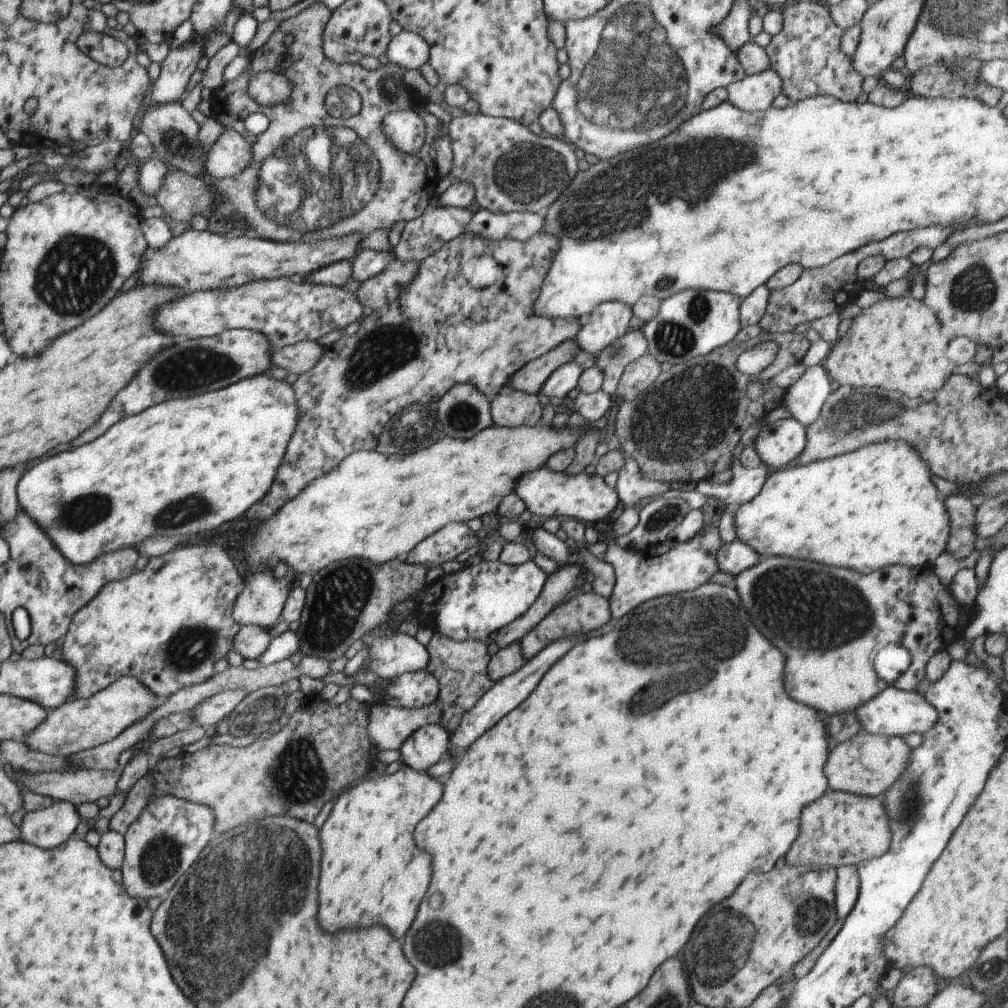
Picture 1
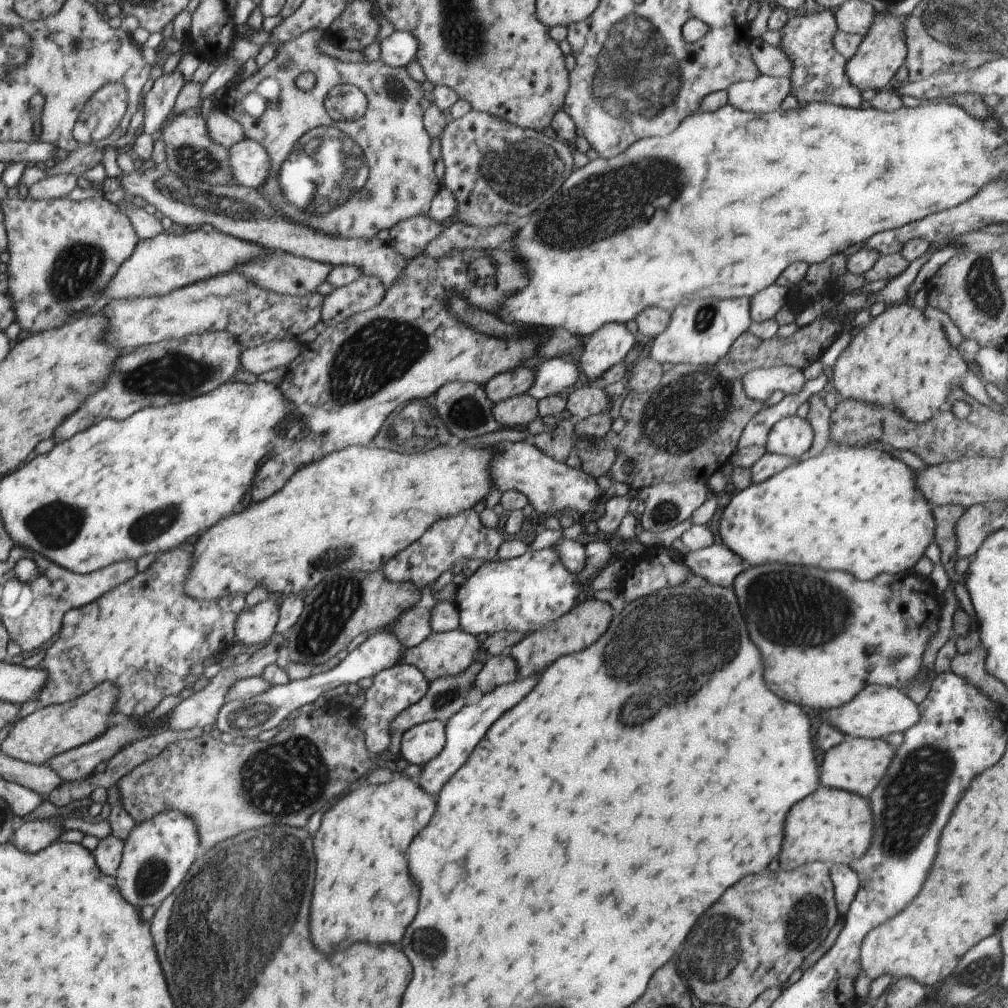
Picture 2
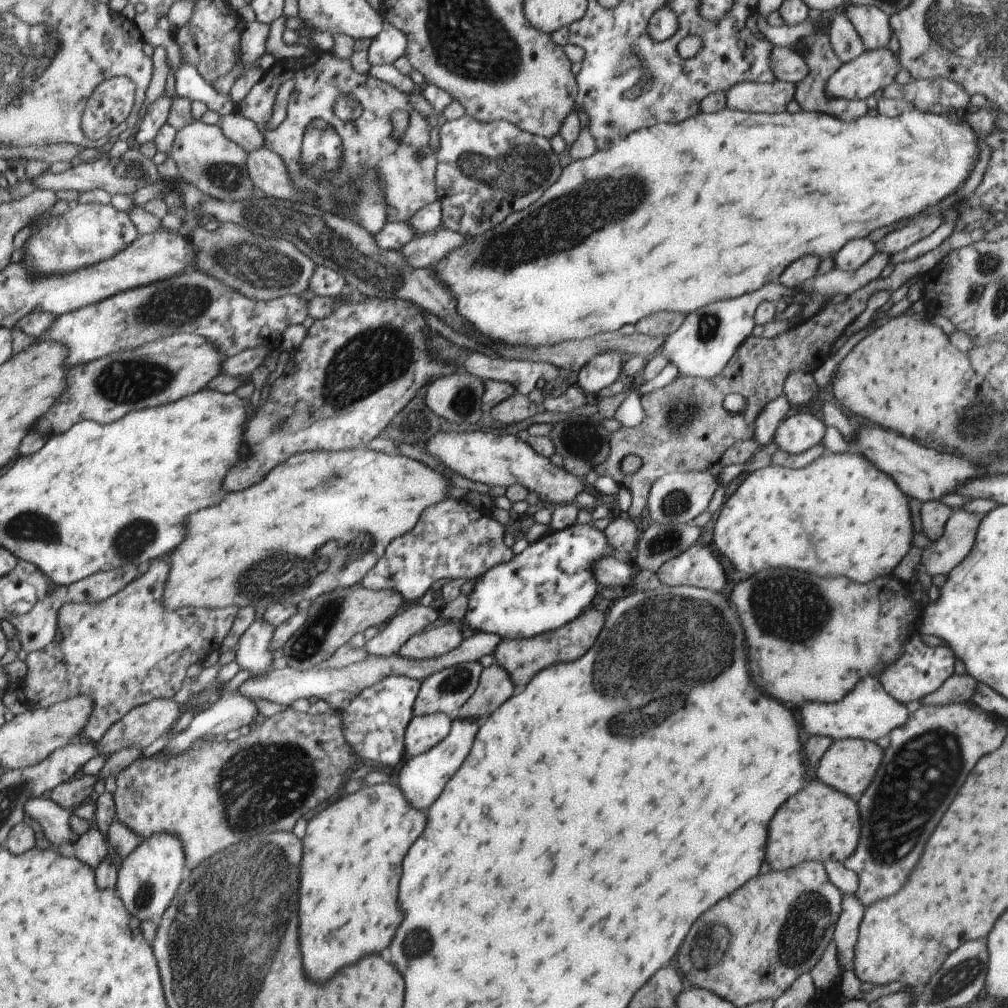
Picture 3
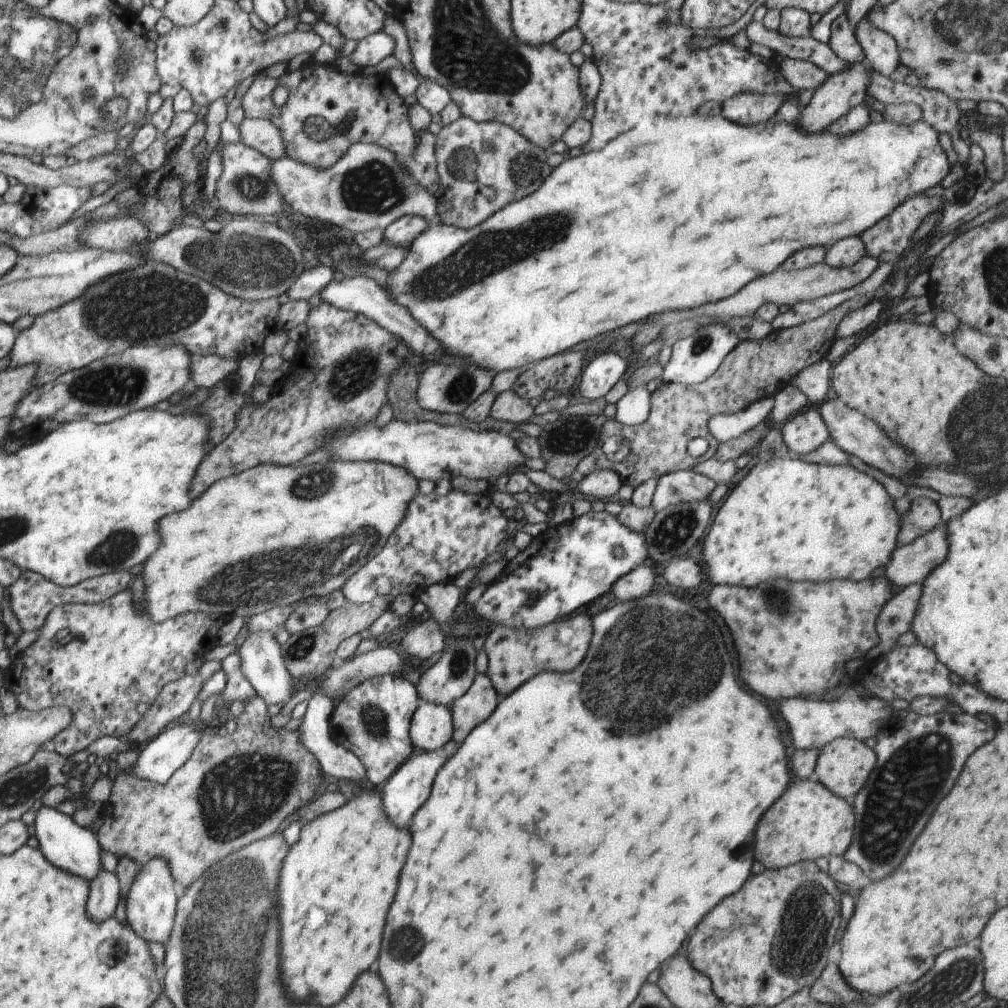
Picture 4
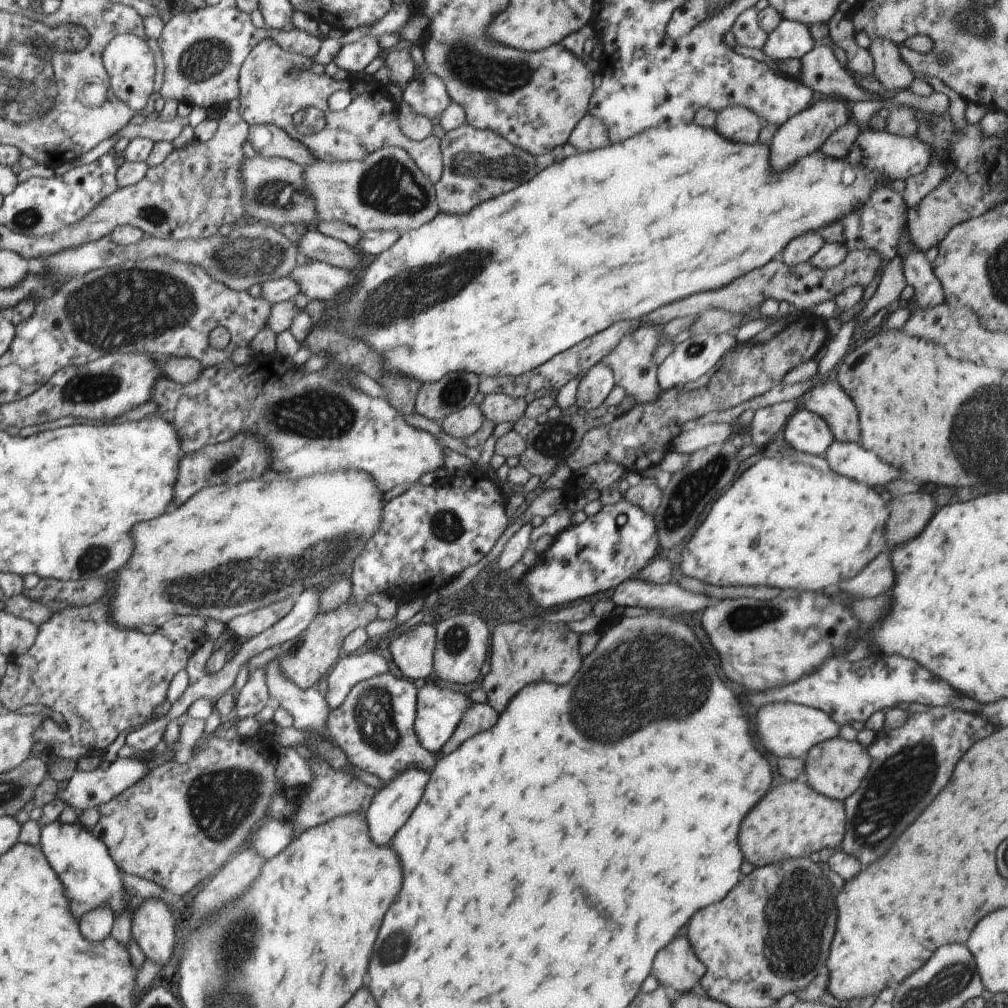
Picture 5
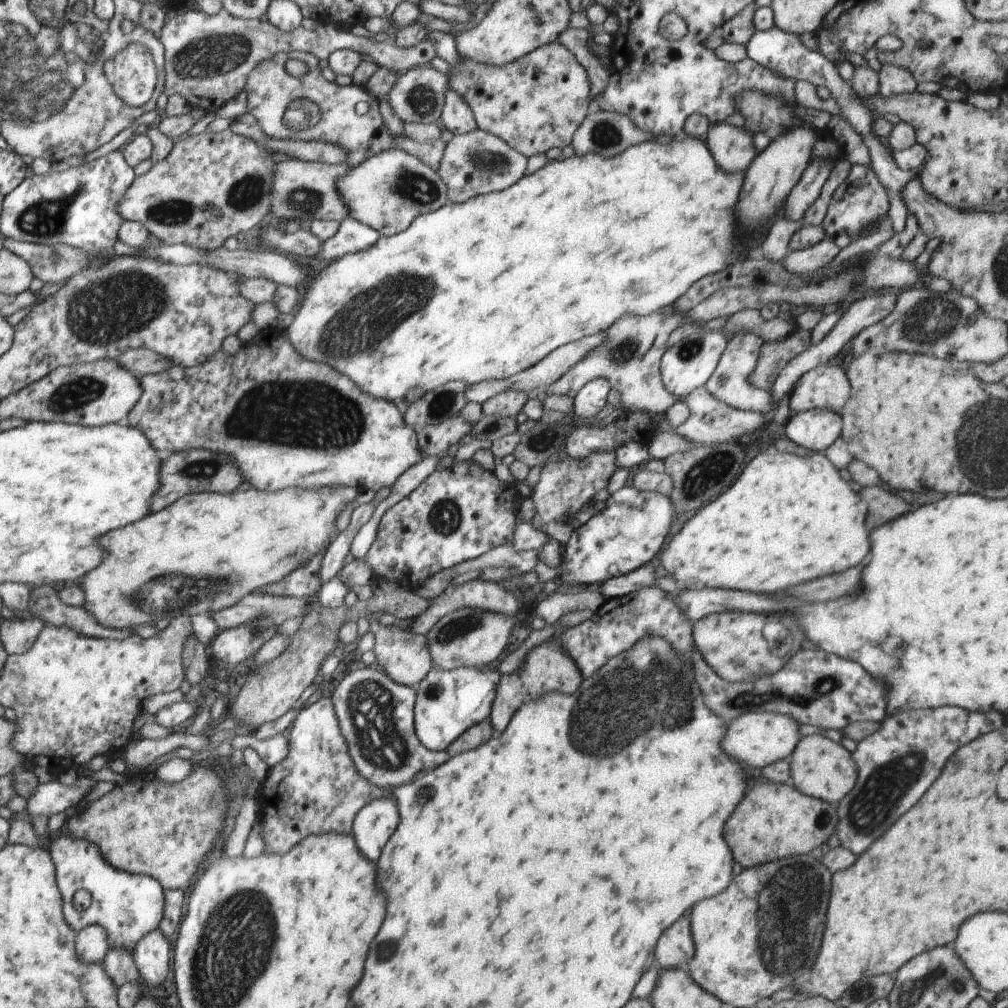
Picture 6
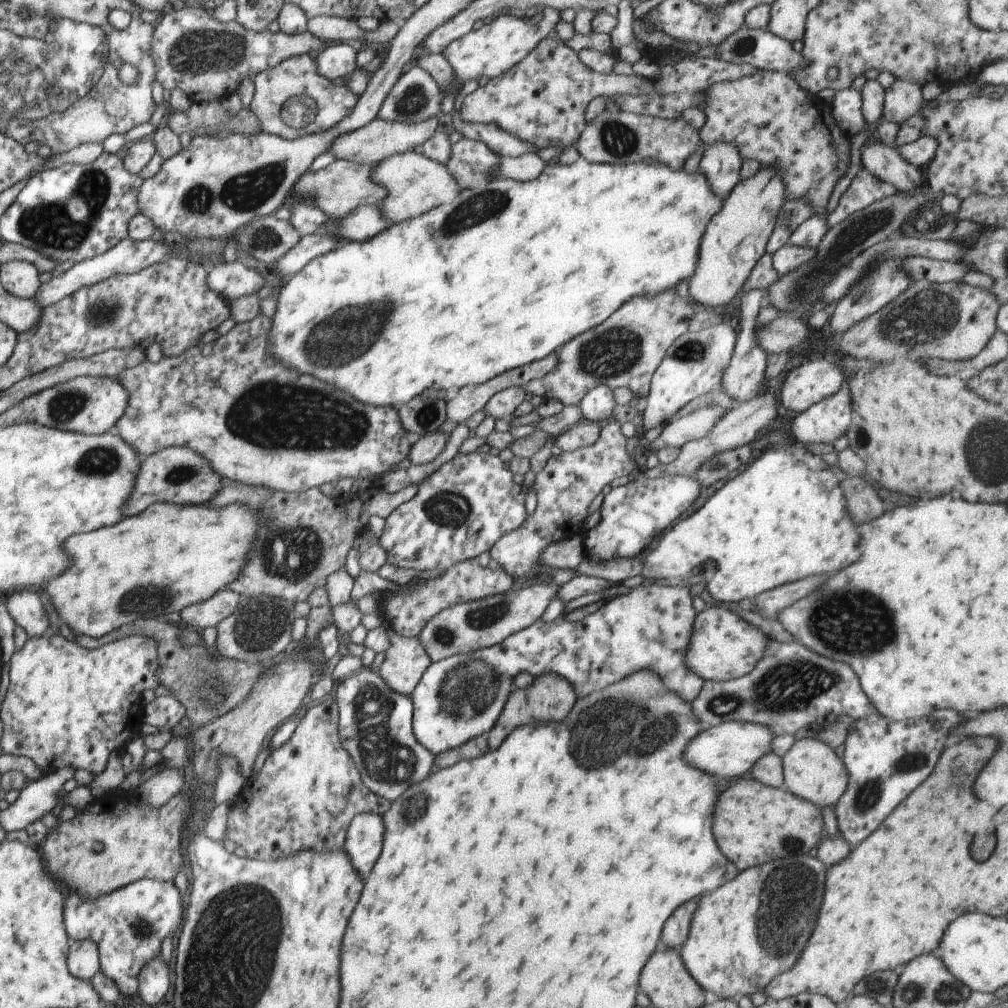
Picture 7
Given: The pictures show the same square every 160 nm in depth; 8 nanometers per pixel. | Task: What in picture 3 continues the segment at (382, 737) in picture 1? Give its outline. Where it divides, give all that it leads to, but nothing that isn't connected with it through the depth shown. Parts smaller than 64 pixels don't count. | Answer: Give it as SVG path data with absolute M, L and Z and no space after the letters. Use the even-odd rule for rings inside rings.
M478 661L462 662L428 676L421 683L414 704L414 716L442 712L456 719L458 710L476 691L482 672Z

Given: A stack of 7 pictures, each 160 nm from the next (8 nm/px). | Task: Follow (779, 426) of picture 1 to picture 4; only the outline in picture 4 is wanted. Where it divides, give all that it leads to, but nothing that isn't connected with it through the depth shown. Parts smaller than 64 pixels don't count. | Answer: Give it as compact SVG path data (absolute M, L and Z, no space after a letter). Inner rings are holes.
M811 405L782 424L781 430L790 454L799 457L812 453L830 439L819 410Z

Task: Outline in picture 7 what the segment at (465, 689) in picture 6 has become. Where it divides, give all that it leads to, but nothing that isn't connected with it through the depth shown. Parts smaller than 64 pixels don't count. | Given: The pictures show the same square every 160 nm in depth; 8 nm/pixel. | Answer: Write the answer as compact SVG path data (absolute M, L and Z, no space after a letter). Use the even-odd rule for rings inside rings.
M647 581L616 595L610 602L605 601L599 610L576 623L565 622L564 615L549 623L538 619L496 646L430 663L410 696L413 700L414 736L424 748L437 755L488 732L498 720L514 687L514 677L519 672L529 672L534 676L558 673L570 682L579 699L587 697L593 690L606 689L640 669L652 669L664 681L666 689L692 702L705 681L692 672L685 661L697 615L692 600L688 587Z

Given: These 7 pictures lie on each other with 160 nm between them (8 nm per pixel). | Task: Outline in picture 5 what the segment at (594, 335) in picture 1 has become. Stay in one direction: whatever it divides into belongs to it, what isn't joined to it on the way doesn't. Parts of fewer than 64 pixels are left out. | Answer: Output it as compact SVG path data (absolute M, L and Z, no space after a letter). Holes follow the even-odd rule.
M604 363L594 364L575 382L576 410L585 412L600 406L614 385L613 370Z

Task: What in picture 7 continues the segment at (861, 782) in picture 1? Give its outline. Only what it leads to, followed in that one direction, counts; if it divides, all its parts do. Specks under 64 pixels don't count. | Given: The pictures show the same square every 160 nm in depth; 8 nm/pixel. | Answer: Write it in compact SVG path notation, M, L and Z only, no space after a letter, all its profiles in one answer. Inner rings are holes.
M818 737L797 740L781 759L784 788L821 809L832 805L836 806L848 790L849 772L845 767L844 760L839 758L834 749L831 749Z

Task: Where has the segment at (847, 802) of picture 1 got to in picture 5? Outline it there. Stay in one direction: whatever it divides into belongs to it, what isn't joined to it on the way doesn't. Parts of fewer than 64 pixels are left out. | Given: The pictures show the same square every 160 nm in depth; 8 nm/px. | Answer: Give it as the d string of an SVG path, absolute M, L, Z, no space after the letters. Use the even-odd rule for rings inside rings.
M804 779L786 781L770 790L740 826L740 848L748 862L766 866L788 858L804 858L822 848L841 846L845 835L846 810L843 801L817 793Z

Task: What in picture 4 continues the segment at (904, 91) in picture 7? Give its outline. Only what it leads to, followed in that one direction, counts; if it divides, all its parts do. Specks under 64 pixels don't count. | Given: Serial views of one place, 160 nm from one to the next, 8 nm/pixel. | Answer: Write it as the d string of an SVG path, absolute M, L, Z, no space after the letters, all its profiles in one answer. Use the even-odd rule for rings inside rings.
M868 17L856 27L855 36L862 46L866 63L881 76L890 77L901 65L896 40L870 24Z

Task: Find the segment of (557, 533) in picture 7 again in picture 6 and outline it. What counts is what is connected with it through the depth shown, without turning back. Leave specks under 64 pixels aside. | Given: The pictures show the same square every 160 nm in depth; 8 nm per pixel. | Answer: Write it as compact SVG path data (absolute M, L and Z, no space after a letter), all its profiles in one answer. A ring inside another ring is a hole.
M614 451L592 453L580 461L573 458L548 461L542 467L540 480L530 496L536 507L536 516L531 523L538 530L550 521L571 522L580 508L588 504L596 492L606 488L610 477L618 469Z

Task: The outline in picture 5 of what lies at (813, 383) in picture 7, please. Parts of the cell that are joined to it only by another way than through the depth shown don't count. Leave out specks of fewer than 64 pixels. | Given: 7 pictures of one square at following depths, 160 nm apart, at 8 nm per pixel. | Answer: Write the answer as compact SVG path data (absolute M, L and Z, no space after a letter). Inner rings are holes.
M835 381L818 383L799 399L800 407L819 414L830 427L836 440L843 443L860 442L858 410L848 393Z

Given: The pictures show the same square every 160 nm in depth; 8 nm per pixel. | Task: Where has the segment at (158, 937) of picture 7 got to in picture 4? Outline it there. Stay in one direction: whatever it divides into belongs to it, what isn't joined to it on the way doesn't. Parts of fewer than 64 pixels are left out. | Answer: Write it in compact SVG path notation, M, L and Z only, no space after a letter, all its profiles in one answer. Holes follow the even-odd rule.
M37 806L36 821L34 822L34 835L39 843L39 850L48 860L60 870L68 874L80 876L89 883L94 882L103 872L100 852L102 844L98 840L95 827L82 828L74 822L73 818L48 806Z

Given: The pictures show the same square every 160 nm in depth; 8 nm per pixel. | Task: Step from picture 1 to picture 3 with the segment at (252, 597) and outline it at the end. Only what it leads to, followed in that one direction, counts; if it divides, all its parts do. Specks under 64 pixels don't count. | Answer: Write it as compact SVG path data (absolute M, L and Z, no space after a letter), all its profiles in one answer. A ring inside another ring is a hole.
M254 620L236 646L236 664L240 670L248 670L252 678L270 674L273 669L273 651L270 640L275 628L266 620Z

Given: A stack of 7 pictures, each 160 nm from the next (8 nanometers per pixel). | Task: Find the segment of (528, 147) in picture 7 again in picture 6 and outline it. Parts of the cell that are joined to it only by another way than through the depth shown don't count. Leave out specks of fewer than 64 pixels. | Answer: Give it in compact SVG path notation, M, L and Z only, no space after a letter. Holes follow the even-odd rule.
M449 86L441 112L442 122L452 134L459 135L478 129L471 106Z

